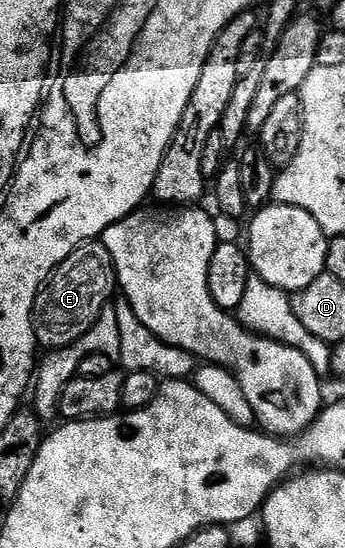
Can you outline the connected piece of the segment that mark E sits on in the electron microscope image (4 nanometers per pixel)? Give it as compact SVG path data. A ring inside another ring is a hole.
M99 240L86 241L83 245L79 245L75 251L64 260L61 265L48 276L48 280L44 282L40 294L36 297L36 302L32 308L32 326L34 327L34 335L36 336L37 346L43 347L45 350L55 351L58 349L65 349L68 345L73 345L82 335L86 335L91 331L96 320L100 318L100 312L104 309L105 305L109 304L113 300L114 294L112 295L112 289L114 293L114 286L117 284L116 280L116 269L112 266L112 260L110 255L106 251L106 247Z

